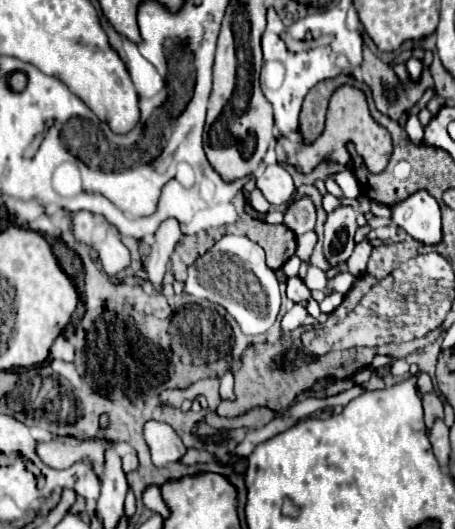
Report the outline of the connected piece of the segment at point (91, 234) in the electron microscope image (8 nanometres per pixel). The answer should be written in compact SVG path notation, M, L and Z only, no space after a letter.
M76 212L72 218L74 218L74 228L72 228L74 236L80 242L94 246L98 250L102 268L106 270L108 276L116 276L120 270L124 270L130 264L130 252L120 242L118 230L102 214Z

